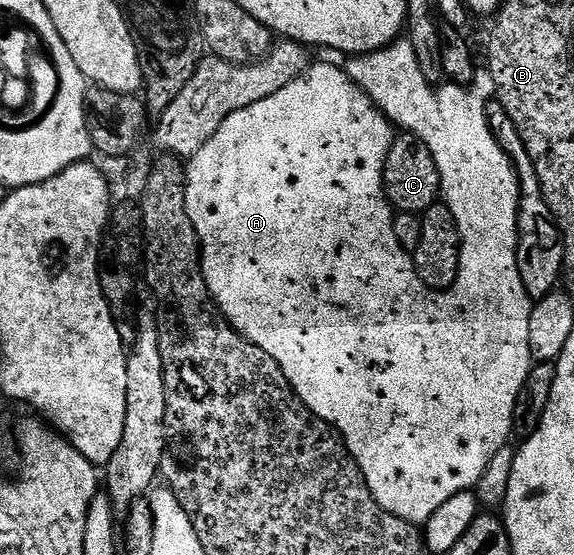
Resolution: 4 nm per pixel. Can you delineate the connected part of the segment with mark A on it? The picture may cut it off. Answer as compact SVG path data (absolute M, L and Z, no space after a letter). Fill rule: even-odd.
M405 37L395 39L372 55L347 58L345 63L347 76L330 63L315 62L278 93L273 93L272 97L264 97L264 101L256 101L256 105L248 105L248 109L232 113L232 117L228 117L228 121L224 121L216 134L185 164L186 208L202 249L202 272L218 310L244 338L252 341L252 345L264 349L268 357L278 362L302 404L341 435L342 442L350 450L360 473L364 473L364 481L368 481L368 489L378 504L404 521L424 525L432 513L444 505L444 501L477 488L484 469L488 469L488 461L492 461L492 457L496 457L496 453L511 442L514 410L530 379L530 366L535 362L528 345L532 300L520 281L518 269L519 172L510 164L505 151L507 148L496 138L492 123L488 121L487 109L492 101L488 95L488 85L482 87L478 83L476 87L471 87L470 84L461 86L450 83L441 92L434 91L435 84L424 77L410 40ZM369 98L399 127L399 132L414 135L435 159L441 198L453 215L461 235L458 276L449 290L427 290L420 285L411 252L405 251L400 241L396 241L396 211L386 198L382 183L385 158L395 141L396 131L370 104Z

